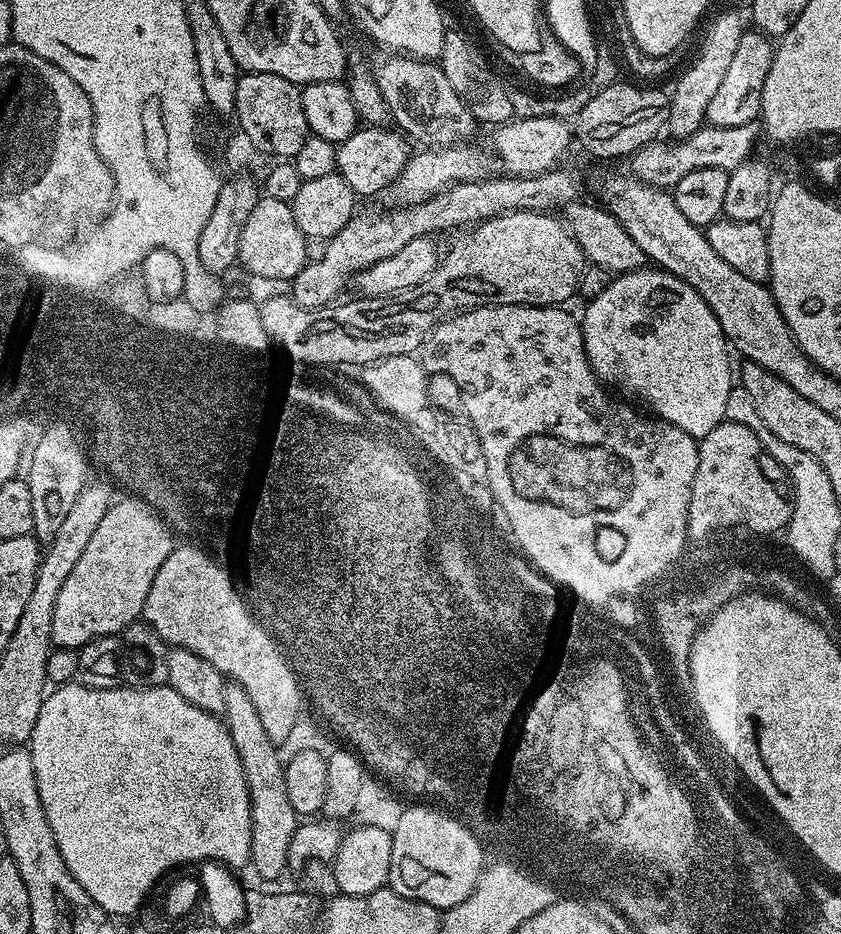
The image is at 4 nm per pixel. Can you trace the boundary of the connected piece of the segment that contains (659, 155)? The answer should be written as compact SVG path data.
M756 120L734 127L714 127L708 124L695 134L672 140L670 144L662 142L663 140L655 140L645 145L633 155L632 172L641 182L665 190L674 188L686 174L690 174L693 170L722 169L723 172L730 173L753 157L755 153L753 150L762 135L763 127Z

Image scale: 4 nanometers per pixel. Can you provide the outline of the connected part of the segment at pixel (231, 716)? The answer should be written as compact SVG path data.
M229 683L225 687L226 702L222 719L228 725L228 733L238 750L242 762L242 774L246 774L246 786L250 790L252 803L252 837L250 838L250 868L264 880L276 880L288 868L288 851L298 827L298 817L290 798L286 794L284 777L285 761L280 760L281 749L266 734L262 718L250 702L250 694L240 684Z

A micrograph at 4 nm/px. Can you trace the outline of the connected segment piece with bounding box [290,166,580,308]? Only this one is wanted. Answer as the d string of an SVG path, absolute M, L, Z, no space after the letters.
M557 166L539 176L499 175L452 184L428 200L395 206L389 212L357 211L350 222L346 222L346 226L342 226L342 230L323 245L324 253L317 260L315 257L305 264L304 269L290 281L292 301L303 308L327 308L362 270L374 266L374 262L382 262L382 258L390 258L390 254L398 254L398 250L402 250L406 242L414 242L414 238L432 236L447 228L479 226L483 220L505 216L507 212L554 210L552 208L571 204L579 197L576 195L580 192L580 182L564 166Z

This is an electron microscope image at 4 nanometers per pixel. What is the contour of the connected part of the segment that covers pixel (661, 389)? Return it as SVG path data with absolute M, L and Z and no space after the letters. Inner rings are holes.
M645 266L636 269L634 272L619 273L619 275L610 280L609 285L606 286L602 294L598 294L593 300L587 301L586 308L588 309L585 310L584 316L582 315L586 358L605 385L613 386L612 384L621 384L626 391L633 392L636 396L641 396L653 408L651 411L659 419L665 420L668 424L678 426L682 430L686 430L686 434L697 438L710 434L710 430L714 430L714 426L724 423L726 419L724 415L726 402L734 387L734 368L728 365L730 345L724 338L724 331L714 314L714 310L710 310L710 306L704 301L702 294L698 294L698 290L694 290L694 286L690 286L682 278L665 272L659 267Z

